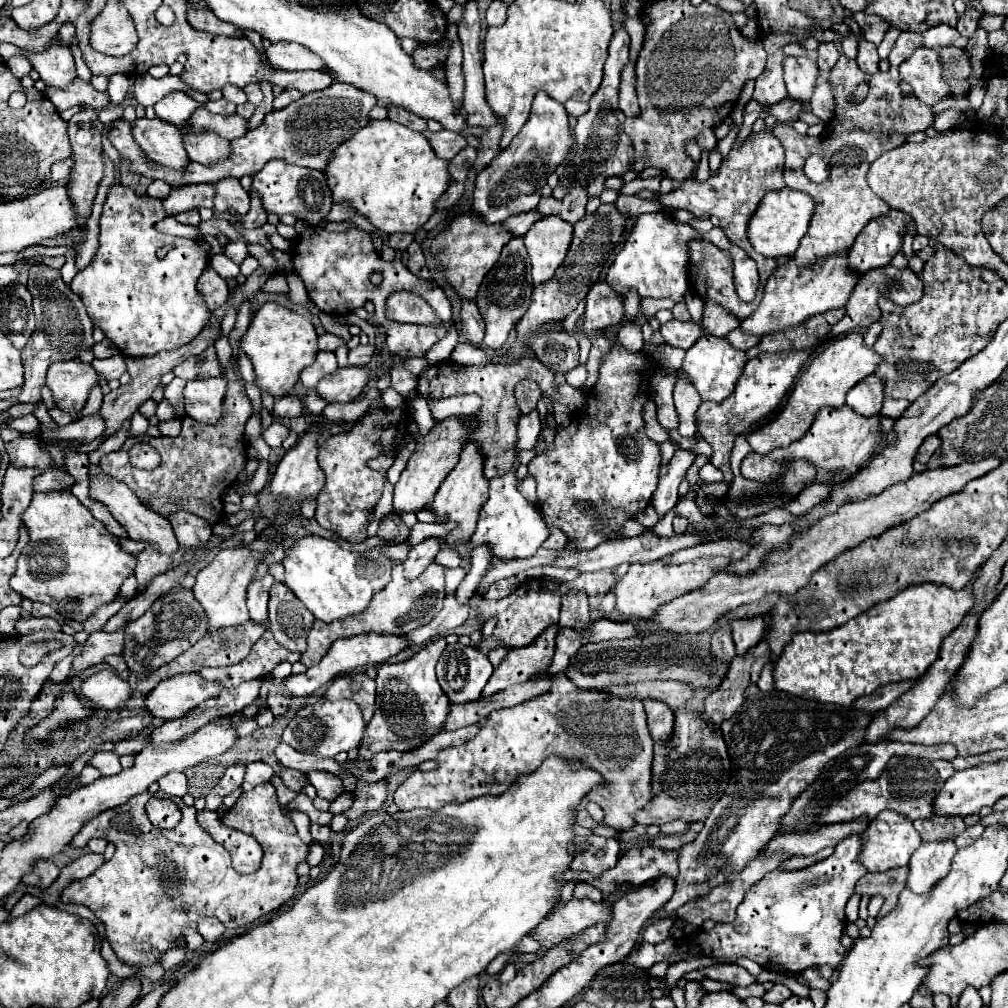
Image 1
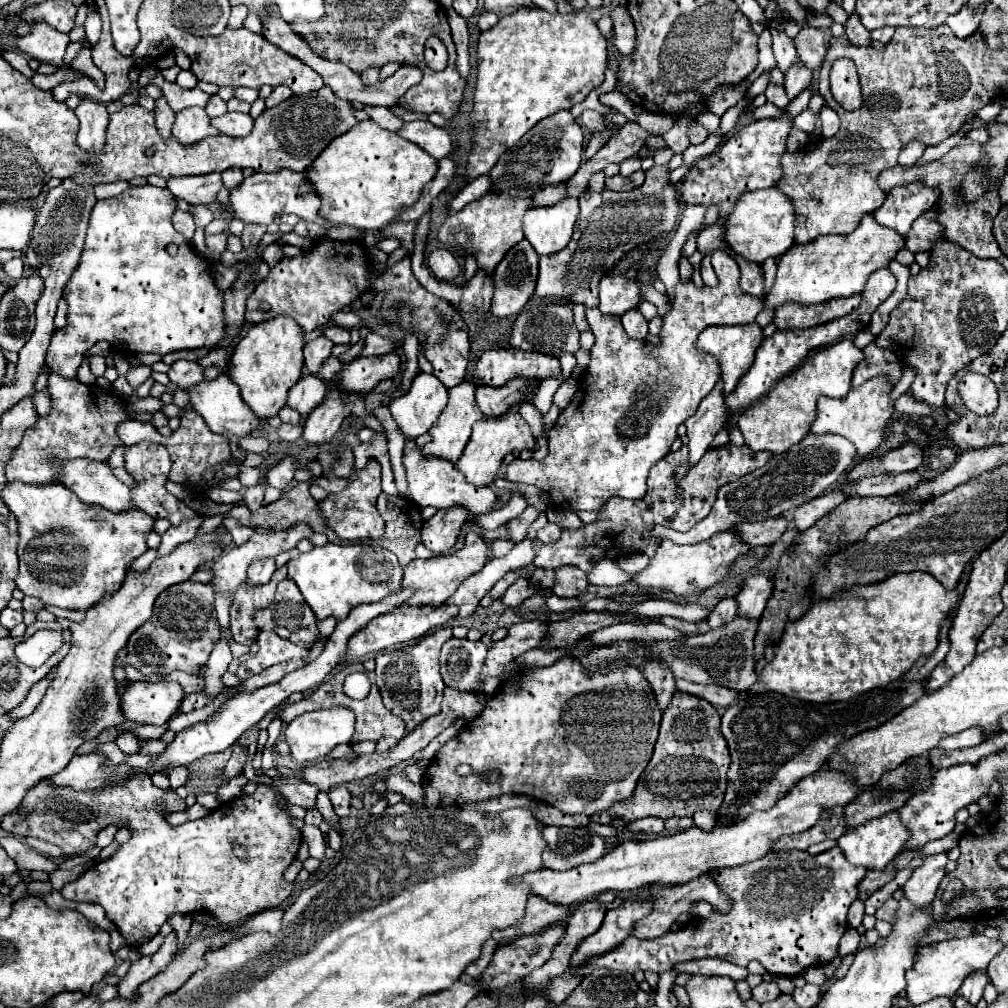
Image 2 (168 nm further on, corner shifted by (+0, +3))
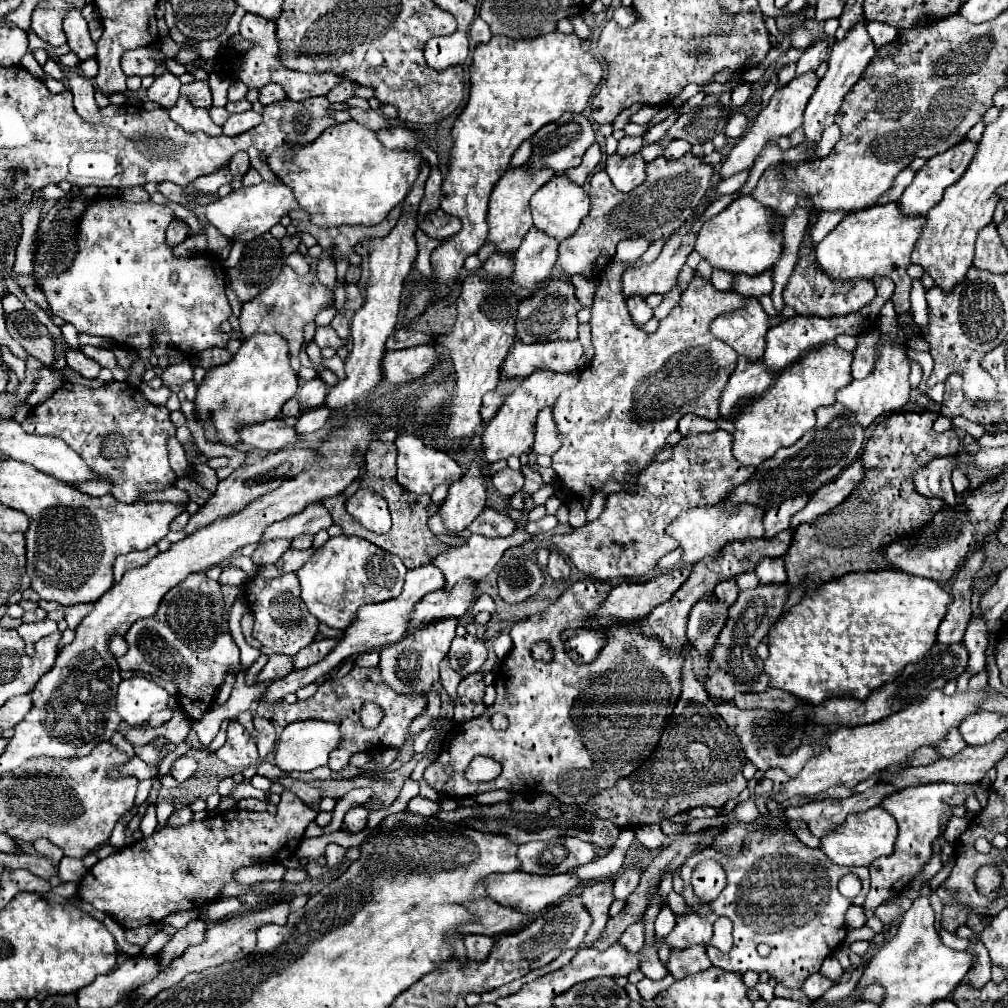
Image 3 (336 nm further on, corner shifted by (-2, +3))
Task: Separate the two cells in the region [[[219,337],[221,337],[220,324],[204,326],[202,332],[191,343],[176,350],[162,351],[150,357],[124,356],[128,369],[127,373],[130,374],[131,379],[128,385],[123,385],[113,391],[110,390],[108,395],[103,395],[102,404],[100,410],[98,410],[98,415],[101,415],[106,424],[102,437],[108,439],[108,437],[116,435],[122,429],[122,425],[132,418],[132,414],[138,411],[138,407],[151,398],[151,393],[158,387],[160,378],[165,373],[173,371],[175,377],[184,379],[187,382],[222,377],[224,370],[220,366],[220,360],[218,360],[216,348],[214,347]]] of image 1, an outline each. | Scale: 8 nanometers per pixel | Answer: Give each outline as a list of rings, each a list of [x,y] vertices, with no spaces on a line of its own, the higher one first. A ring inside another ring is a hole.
[[[220,324],[204,326],[202,332],[195,337],[191,343],[183,345],[183,347],[179,347],[176,350],[162,351],[150,357],[124,356],[124,361],[128,369],[127,373],[130,374],[131,379],[128,385],[123,385],[113,391],[110,390],[108,395],[103,395],[102,404],[100,410],[98,410],[98,415],[101,415],[106,424],[106,429],[104,429],[102,437],[108,439],[108,437],[116,435],[116,433],[122,429],[122,425],[124,425],[128,419],[132,418],[132,414],[138,411],[138,407],[140,407],[144,401],[151,398],[151,393],[158,387],[160,378],[162,378],[165,373],[173,371],[176,365],[180,365],[180,363],[188,359],[188,357],[203,353],[207,347],[215,344],[219,337],[221,337]]]
[[[214,344],[207,347],[203,353],[188,357],[173,369],[175,377],[187,382],[222,377],[223,372]]]

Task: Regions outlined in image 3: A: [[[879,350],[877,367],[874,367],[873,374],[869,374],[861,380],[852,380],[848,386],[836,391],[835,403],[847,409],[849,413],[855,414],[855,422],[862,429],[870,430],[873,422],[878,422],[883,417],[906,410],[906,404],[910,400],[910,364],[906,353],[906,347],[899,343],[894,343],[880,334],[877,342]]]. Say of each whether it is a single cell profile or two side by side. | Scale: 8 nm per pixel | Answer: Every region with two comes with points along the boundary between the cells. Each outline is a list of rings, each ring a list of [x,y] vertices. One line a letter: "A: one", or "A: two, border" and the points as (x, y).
A: one

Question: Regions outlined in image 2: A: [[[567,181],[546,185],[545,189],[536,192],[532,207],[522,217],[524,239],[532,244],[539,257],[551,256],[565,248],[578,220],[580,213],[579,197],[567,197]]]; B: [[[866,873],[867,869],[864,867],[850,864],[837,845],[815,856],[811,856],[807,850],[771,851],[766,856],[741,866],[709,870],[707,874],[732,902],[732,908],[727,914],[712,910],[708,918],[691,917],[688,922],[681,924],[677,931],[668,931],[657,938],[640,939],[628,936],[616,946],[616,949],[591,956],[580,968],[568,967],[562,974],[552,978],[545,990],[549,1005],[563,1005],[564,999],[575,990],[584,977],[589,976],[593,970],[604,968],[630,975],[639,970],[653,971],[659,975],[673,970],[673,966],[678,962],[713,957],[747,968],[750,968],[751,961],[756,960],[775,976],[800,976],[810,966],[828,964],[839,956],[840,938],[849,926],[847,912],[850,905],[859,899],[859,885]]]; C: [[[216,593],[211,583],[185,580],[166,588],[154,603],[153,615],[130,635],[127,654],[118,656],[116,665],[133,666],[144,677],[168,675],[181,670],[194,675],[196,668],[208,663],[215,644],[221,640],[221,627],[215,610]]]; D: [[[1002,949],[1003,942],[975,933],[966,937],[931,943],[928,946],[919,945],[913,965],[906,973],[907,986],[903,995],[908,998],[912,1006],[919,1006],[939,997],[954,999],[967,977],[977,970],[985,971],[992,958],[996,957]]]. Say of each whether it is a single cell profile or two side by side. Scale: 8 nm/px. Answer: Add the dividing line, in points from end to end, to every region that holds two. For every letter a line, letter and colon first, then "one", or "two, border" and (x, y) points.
A: two, border (565, 196), (551, 205), (532, 206)
B: one
C: one
D: one

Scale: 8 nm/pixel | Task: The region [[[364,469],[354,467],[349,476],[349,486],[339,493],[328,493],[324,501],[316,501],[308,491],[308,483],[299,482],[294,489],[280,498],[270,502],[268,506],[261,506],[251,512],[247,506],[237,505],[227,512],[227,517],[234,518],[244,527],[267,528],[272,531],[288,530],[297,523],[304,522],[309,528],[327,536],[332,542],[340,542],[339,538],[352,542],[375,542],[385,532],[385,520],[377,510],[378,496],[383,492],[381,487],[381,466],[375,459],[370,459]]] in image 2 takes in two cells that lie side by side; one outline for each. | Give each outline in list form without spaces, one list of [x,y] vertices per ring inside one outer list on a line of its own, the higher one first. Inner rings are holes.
[[[370,459],[364,469],[354,467],[349,476],[349,486],[339,493],[328,493],[328,498],[319,502],[319,508],[328,525],[339,538],[352,542],[375,542],[385,532],[385,520],[377,510],[378,496],[383,492],[381,487],[381,466],[375,459]]]
[[[299,482],[298,485],[295,486],[294,489],[289,490],[285,496],[281,495],[280,498],[277,498],[274,502],[270,502],[268,506],[261,506],[255,512],[251,512],[246,505],[236,504],[235,508],[232,508],[226,515],[227,517],[234,518],[236,522],[239,522],[244,527],[270,528],[272,531],[288,530],[291,526],[304,522],[305,525],[312,528],[315,533],[320,532],[326,535],[328,540],[332,540],[332,542],[340,542],[340,540],[336,538],[336,533],[329,529],[328,525],[325,525],[325,518],[319,508],[319,502],[312,498],[308,491],[308,486],[308,483]]]

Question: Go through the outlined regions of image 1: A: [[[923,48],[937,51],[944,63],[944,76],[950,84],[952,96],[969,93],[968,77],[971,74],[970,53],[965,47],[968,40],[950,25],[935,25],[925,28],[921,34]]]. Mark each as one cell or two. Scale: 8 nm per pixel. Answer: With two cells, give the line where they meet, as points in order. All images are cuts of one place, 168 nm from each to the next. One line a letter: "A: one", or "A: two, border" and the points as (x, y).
A: two, border (964, 49), (955, 46), (944, 46), (937, 52)

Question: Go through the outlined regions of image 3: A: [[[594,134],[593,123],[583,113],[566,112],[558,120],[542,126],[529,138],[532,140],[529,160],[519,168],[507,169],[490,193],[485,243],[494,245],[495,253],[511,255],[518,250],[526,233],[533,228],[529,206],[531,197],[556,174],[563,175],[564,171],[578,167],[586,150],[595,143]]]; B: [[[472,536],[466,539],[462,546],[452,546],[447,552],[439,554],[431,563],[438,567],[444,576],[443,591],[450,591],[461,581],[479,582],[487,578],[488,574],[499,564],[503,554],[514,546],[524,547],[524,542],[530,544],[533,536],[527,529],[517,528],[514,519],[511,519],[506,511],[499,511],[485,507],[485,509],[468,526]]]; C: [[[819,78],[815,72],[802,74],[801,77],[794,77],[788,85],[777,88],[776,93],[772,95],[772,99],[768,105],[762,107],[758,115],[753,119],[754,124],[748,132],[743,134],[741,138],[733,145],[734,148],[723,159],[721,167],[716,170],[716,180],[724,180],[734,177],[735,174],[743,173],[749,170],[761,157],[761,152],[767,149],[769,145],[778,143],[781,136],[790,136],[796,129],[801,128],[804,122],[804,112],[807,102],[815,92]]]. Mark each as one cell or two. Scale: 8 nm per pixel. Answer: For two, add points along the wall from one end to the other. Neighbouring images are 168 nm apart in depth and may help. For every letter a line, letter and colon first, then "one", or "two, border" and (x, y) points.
A: two, border (525, 164), (530, 172), (550, 168), (556, 173)
B: two, border (517, 528), (512, 533), (504, 536), (472, 534)
C: one

